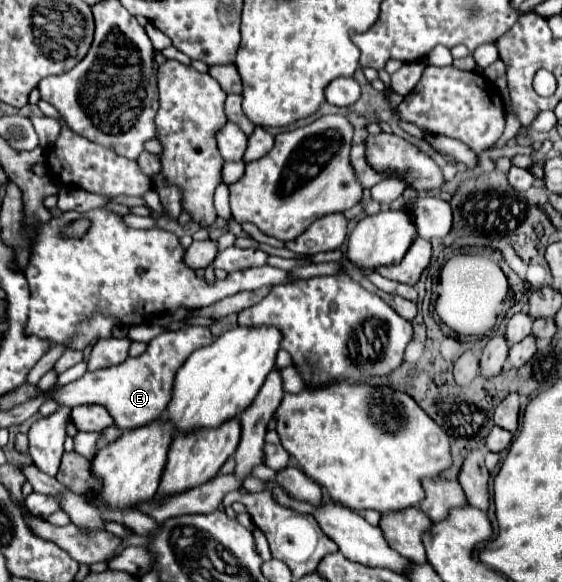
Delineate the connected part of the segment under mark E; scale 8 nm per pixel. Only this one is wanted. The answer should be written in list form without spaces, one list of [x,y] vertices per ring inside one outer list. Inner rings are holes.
[[[182,326],[174,332],[162,332],[150,340],[146,352],[138,358],[126,358],[122,364],[102,368],[96,372],[86,372],[82,378],[56,390],[54,398],[60,406],[80,406],[80,404],[100,404],[114,418],[114,426],[120,430],[132,430],[144,426],[152,420],[164,416],[164,410],[172,398],[176,370],[188,360],[188,356],[212,344],[212,334],[204,326]]]

